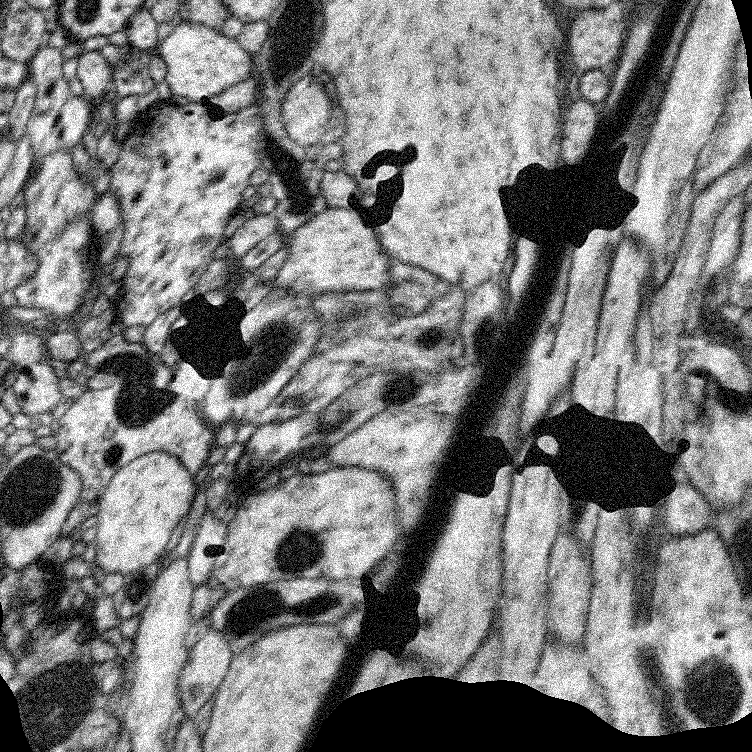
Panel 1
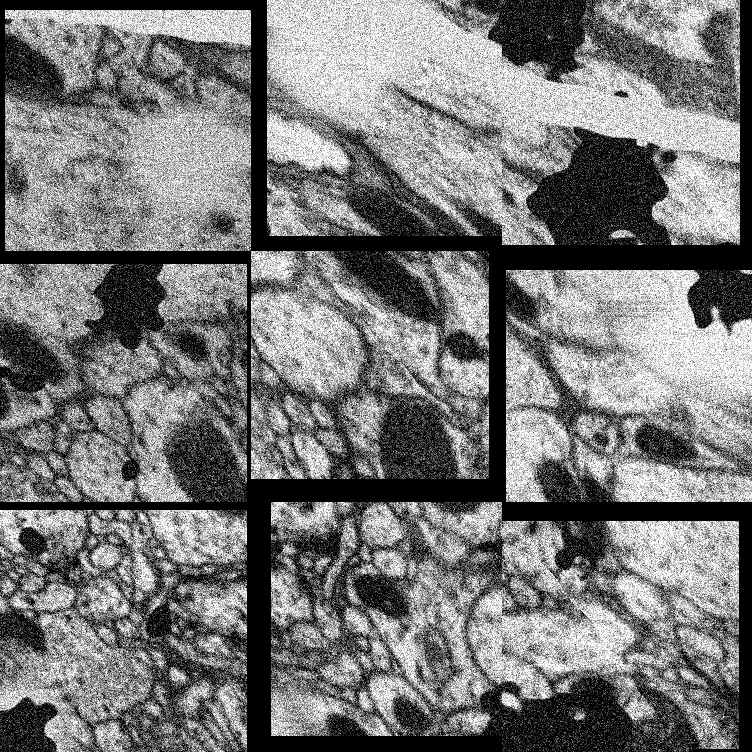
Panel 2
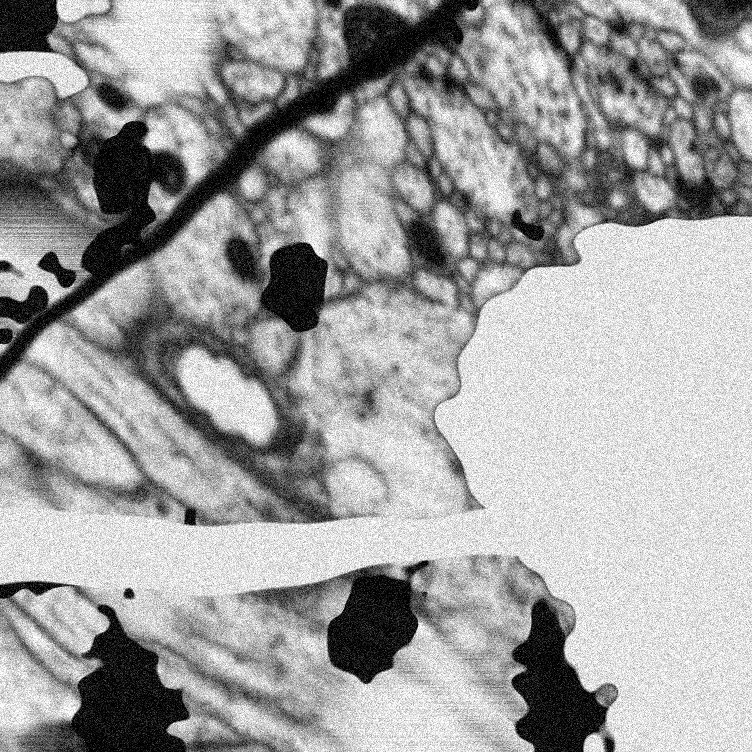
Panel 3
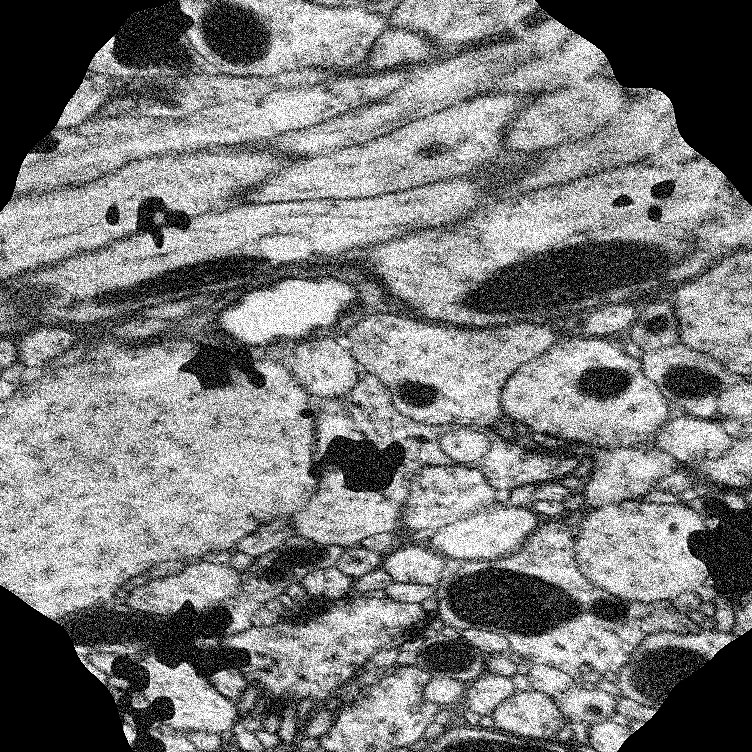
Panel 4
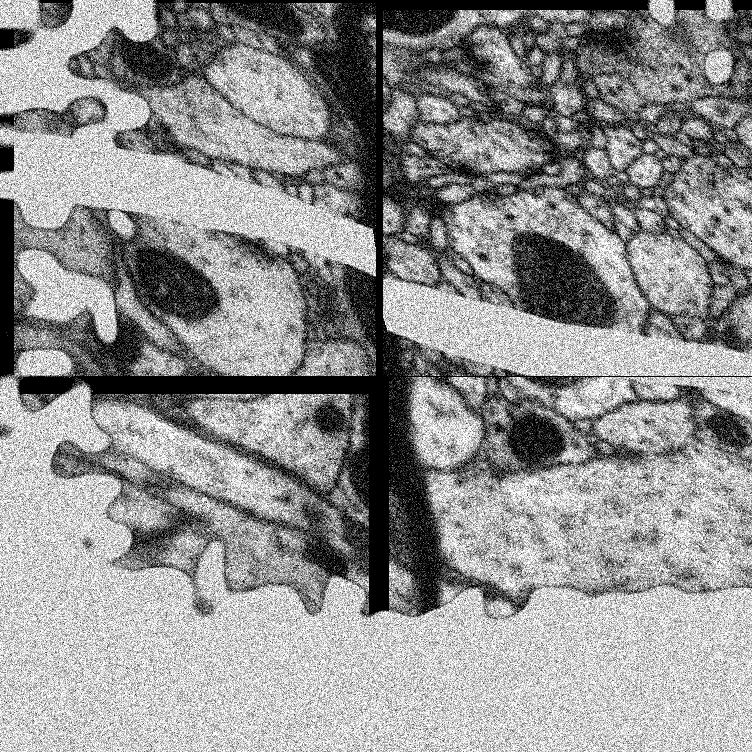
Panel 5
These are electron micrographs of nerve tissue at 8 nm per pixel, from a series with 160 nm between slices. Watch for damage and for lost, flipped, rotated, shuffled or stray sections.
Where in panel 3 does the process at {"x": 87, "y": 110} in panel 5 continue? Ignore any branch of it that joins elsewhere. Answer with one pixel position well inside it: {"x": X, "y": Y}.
{"x": 100, "y": 59}

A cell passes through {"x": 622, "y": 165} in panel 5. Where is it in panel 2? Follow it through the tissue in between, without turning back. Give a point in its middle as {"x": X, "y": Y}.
{"x": 99, "y": 601}

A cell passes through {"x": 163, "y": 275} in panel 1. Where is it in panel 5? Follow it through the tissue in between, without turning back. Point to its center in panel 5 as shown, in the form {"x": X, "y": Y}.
{"x": 532, "y": 240}

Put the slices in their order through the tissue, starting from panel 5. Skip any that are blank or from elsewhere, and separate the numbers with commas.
5, 2, 1, 4, 3

